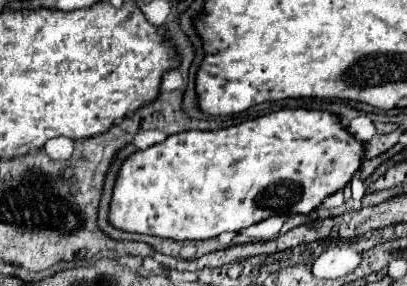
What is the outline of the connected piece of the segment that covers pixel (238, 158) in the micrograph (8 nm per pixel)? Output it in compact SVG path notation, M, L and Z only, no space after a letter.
M279 110L279 112L271 112L223 130L209 130L209 132L201 132L201 130L189 130L189 132L181 132L181 134L173 134L169 136L165 142L153 144L147 150L137 150L135 154L131 154L123 168L119 170L117 176L117 184L113 190L113 200L111 200L111 224L119 230L125 232L141 232L141 234L153 234L153 236L161 236L161 238L173 238L173 240L207 240L207 238L217 238L223 232L241 232L243 228L257 224L265 218L271 218L275 214L311 214L327 196L335 194L337 190L345 188L353 176L359 172L361 162L365 158L365 142L357 140L347 126L341 122L339 114L333 114L329 110Z

